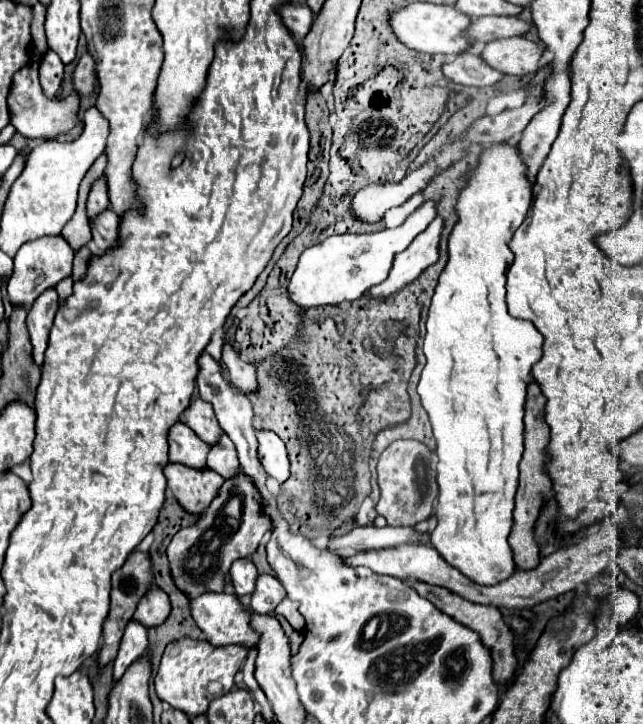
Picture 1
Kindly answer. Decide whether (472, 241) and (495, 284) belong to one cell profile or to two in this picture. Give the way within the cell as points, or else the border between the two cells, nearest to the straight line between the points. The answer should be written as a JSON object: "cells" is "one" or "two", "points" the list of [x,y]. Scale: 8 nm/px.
{"cells":"one","points":[[491,263]]}

